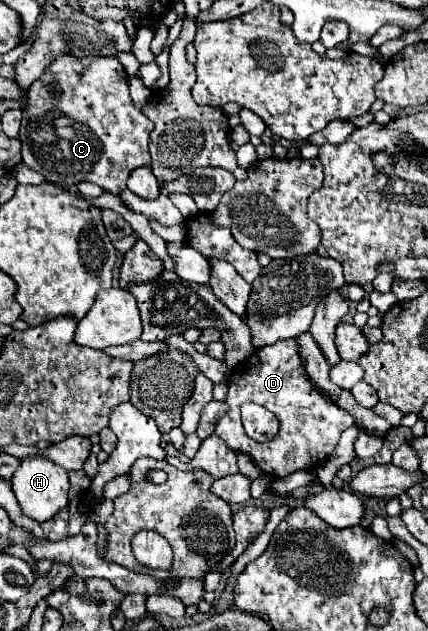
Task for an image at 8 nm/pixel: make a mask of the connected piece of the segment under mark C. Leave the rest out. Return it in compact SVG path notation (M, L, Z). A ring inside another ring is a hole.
M61 54L43 72L43 78L35 80L27 90L27 106L23 108L23 120L19 138L23 142L23 162L45 176L45 180L73 188L79 182L93 182L111 194L121 194L127 190L127 178L131 170L139 166L149 166L149 134L153 124L133 106L129 96L129 80L123 64L117 56L85 56L75 58L71 54ZM47 112L61 112L71 120L45 120Z

